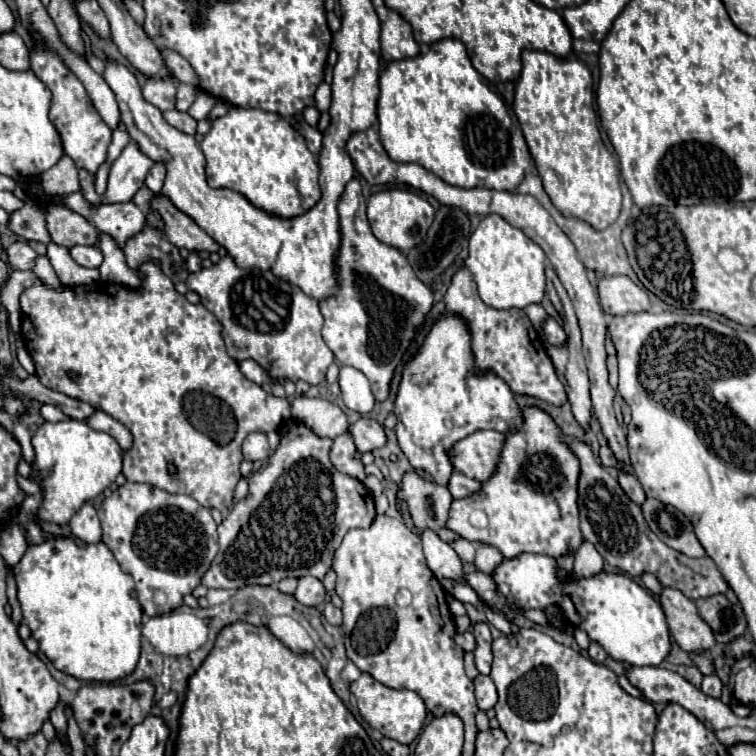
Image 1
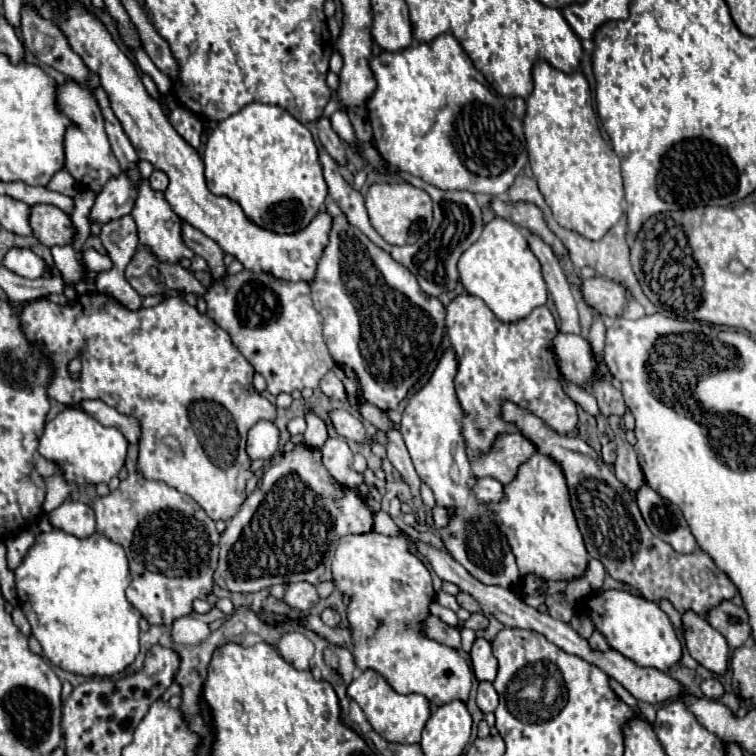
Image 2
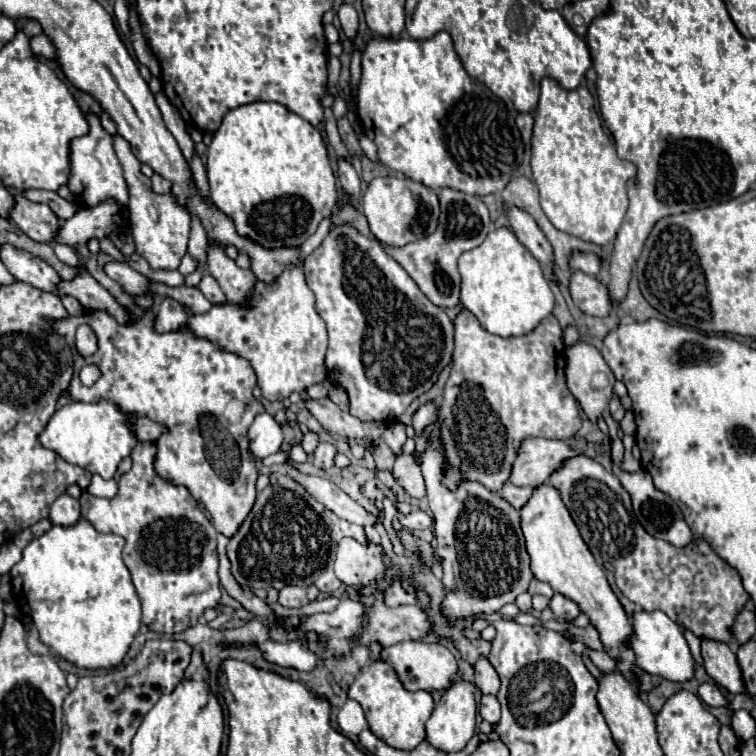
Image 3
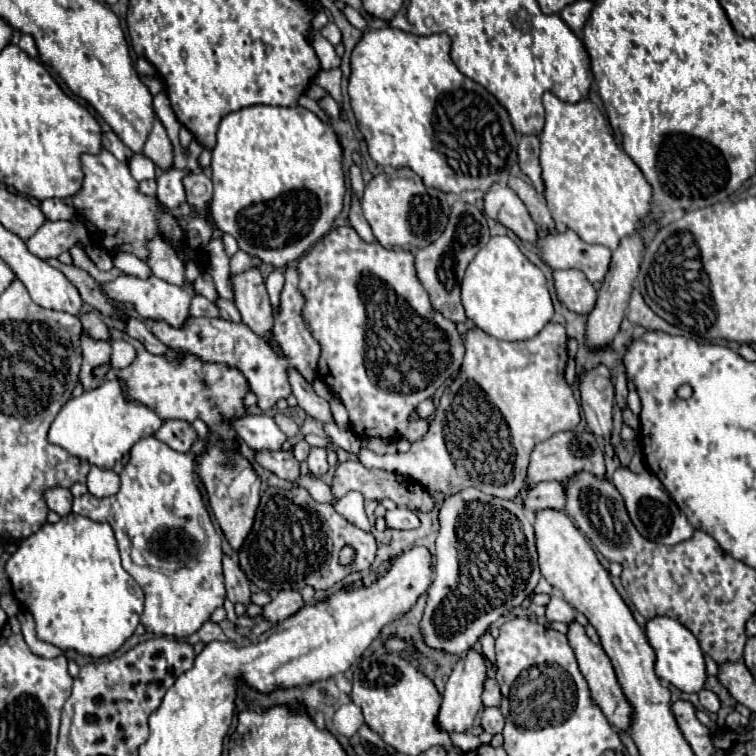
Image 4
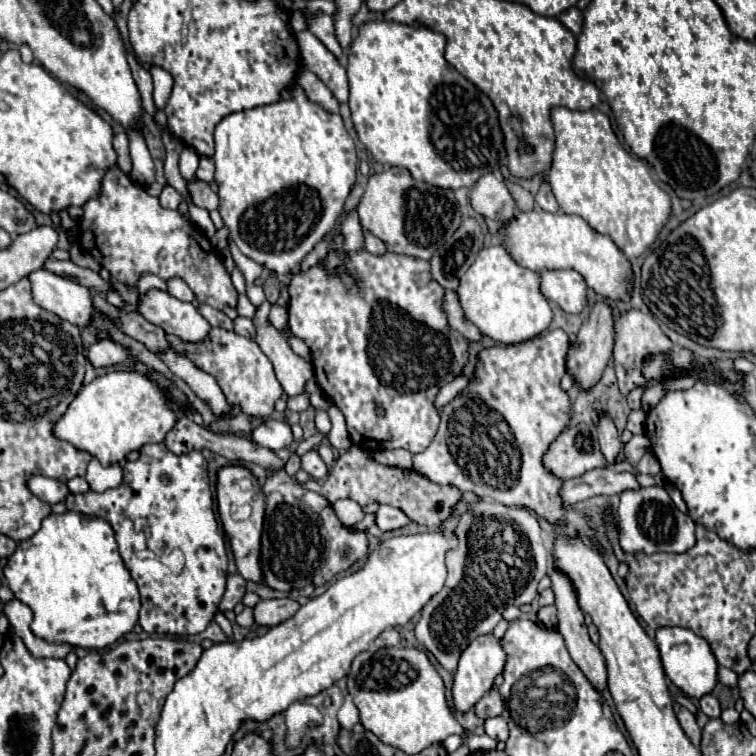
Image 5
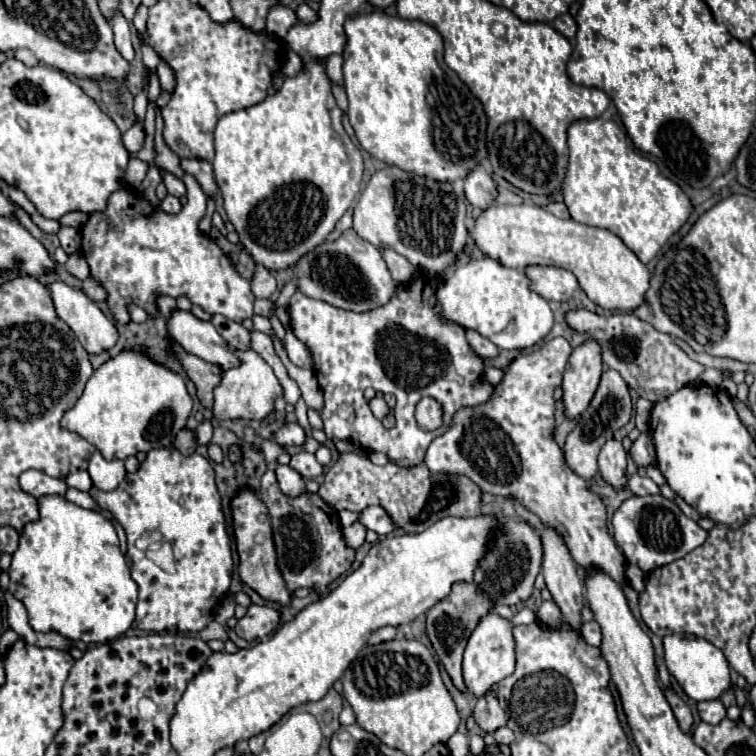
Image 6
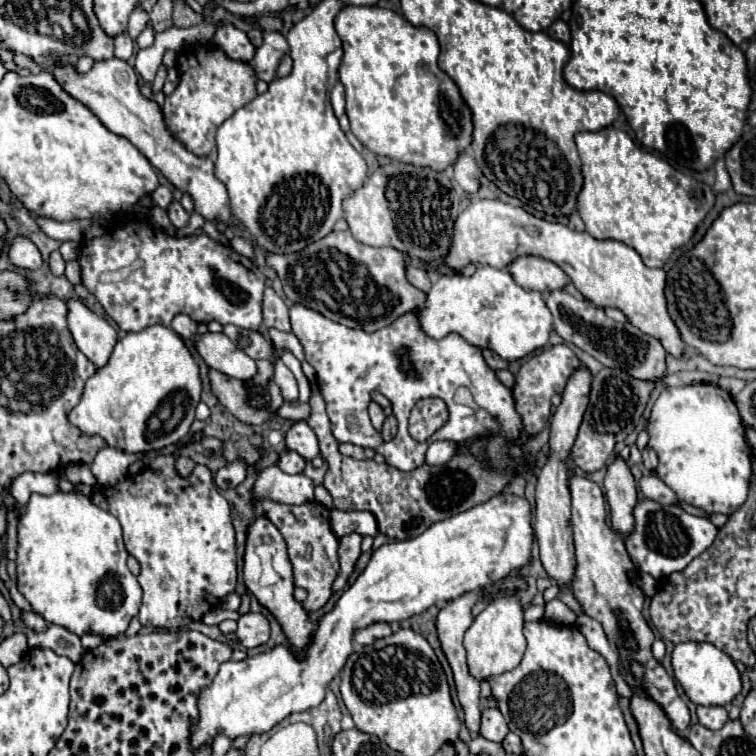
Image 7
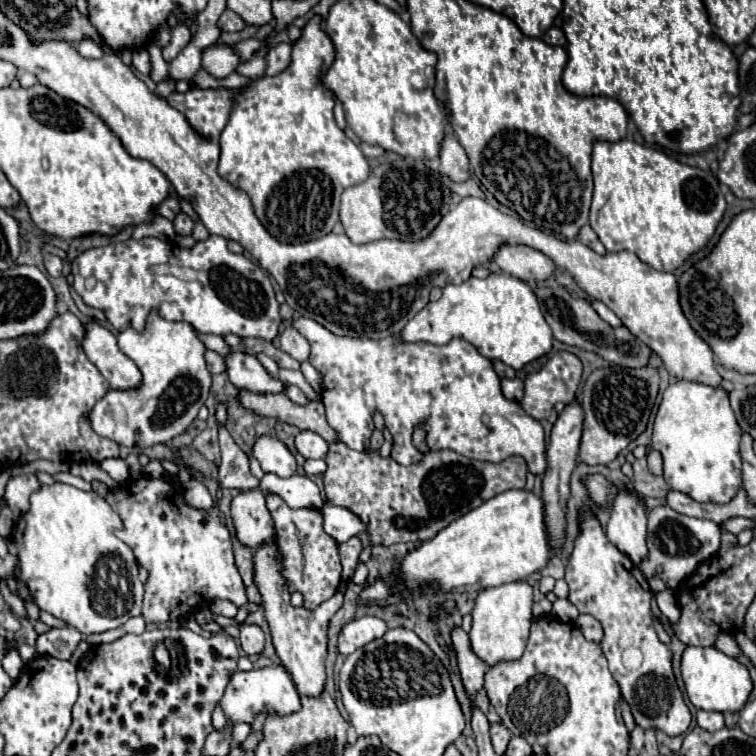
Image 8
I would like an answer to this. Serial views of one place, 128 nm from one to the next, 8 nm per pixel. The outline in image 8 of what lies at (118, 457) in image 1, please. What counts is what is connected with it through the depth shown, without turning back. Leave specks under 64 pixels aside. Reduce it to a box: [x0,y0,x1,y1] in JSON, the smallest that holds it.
[88,310,212,448]

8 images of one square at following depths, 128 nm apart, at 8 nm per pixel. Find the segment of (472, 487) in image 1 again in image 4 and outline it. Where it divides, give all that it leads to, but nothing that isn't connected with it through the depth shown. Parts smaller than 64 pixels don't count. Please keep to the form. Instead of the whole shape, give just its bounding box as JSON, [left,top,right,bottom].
[522,482,564,510]

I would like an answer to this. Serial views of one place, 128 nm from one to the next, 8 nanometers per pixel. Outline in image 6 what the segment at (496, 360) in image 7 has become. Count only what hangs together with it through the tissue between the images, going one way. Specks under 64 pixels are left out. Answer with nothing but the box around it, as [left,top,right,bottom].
[466,330,500,358]

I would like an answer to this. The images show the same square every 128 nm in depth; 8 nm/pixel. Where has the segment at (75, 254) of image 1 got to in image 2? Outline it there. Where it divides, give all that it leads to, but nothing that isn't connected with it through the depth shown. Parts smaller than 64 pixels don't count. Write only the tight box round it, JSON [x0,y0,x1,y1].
[84,250,112,274]

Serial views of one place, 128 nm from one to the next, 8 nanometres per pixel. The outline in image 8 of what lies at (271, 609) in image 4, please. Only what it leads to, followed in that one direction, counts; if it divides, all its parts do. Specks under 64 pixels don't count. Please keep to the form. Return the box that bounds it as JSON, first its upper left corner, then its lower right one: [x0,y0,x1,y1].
[240,624,264,656]

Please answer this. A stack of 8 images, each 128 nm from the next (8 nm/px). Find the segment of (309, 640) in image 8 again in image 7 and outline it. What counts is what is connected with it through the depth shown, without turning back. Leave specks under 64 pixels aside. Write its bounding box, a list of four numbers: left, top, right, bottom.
[244,518,316,656]

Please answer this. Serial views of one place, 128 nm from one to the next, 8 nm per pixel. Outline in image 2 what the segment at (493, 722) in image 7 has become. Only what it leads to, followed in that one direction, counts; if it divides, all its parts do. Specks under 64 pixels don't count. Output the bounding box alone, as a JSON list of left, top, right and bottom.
[470,638,498,682]

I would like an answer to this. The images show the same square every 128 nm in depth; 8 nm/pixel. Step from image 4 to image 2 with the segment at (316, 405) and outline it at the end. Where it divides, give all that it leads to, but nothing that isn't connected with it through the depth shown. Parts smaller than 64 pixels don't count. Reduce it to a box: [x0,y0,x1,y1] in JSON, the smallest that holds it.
[328,408,368,442]

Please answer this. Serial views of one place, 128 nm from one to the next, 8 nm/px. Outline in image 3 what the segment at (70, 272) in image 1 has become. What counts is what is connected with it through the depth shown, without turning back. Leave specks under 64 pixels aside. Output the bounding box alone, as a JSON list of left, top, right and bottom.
[54,244,78,266]

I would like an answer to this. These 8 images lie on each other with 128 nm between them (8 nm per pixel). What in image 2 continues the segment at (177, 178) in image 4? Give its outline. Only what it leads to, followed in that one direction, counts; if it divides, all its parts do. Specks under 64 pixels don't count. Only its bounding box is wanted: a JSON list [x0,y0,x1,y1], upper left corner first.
[148,170,168,192]

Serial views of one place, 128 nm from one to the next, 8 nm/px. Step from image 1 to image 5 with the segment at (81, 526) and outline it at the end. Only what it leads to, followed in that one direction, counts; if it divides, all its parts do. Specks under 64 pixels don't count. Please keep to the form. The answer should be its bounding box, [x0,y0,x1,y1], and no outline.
[28,476,70,506]

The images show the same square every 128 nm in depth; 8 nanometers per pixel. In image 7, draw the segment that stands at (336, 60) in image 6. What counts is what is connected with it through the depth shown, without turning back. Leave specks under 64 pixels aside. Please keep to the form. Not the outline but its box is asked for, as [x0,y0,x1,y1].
[330,82,344,118]

